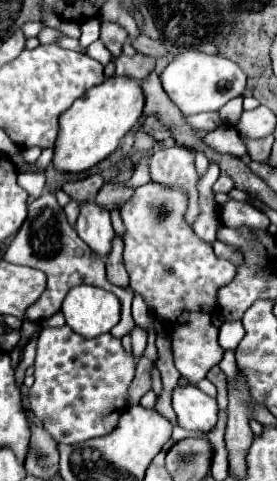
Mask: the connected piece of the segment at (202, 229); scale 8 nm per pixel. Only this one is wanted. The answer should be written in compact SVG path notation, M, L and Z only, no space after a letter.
M210 164L208 172L198 180L198 192L200 192L200 216L198 220L194 222L194 232L198 238L202 238L204 242L214 242L216 240L216 230L220 226L220 220L218 220L218 212L216 212L216 202L214 202L214 192L212 192L212 184L214 180L210 178L218 178L220 174L220 168L218 164Z

